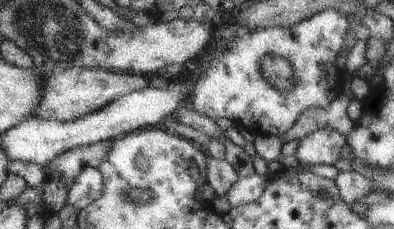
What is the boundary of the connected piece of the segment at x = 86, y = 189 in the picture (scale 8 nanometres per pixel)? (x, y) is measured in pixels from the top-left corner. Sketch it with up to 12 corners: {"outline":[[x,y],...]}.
{"outline":[[96,168],[75,175],[64,204],[85,208],[103,192]]}

